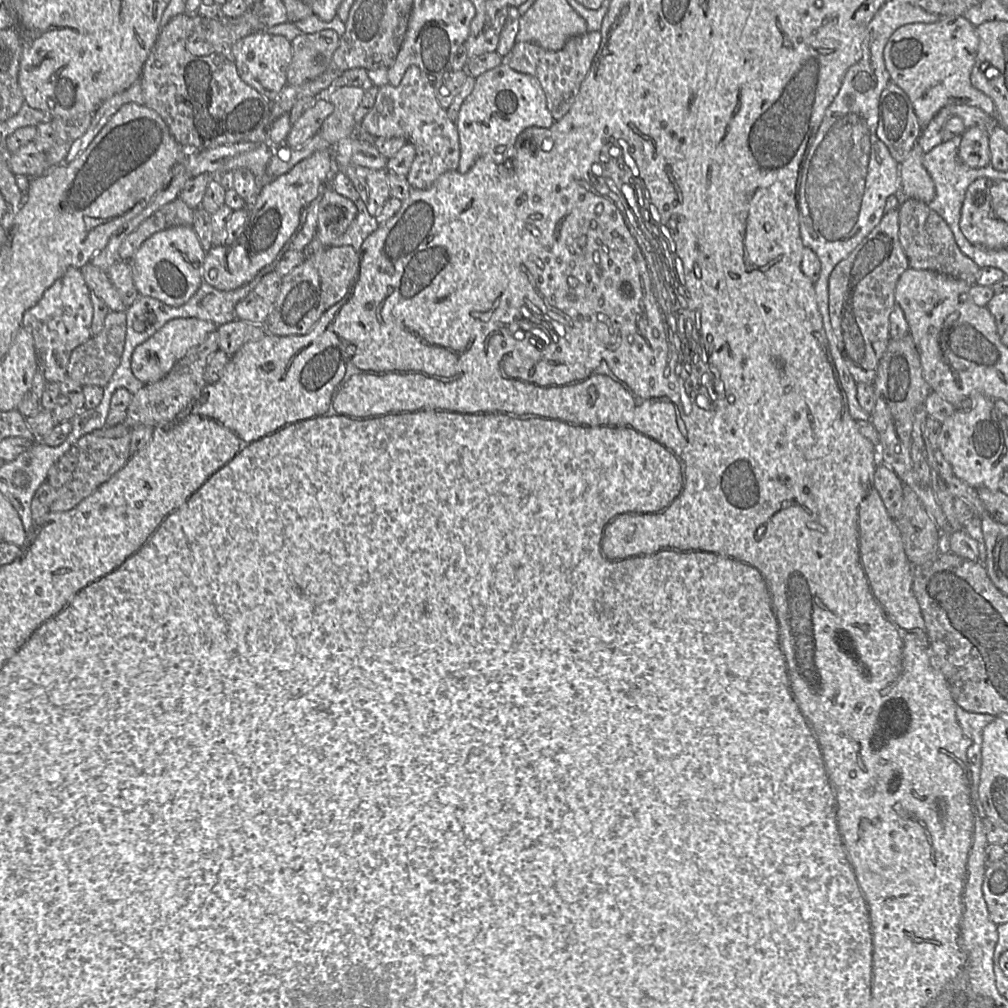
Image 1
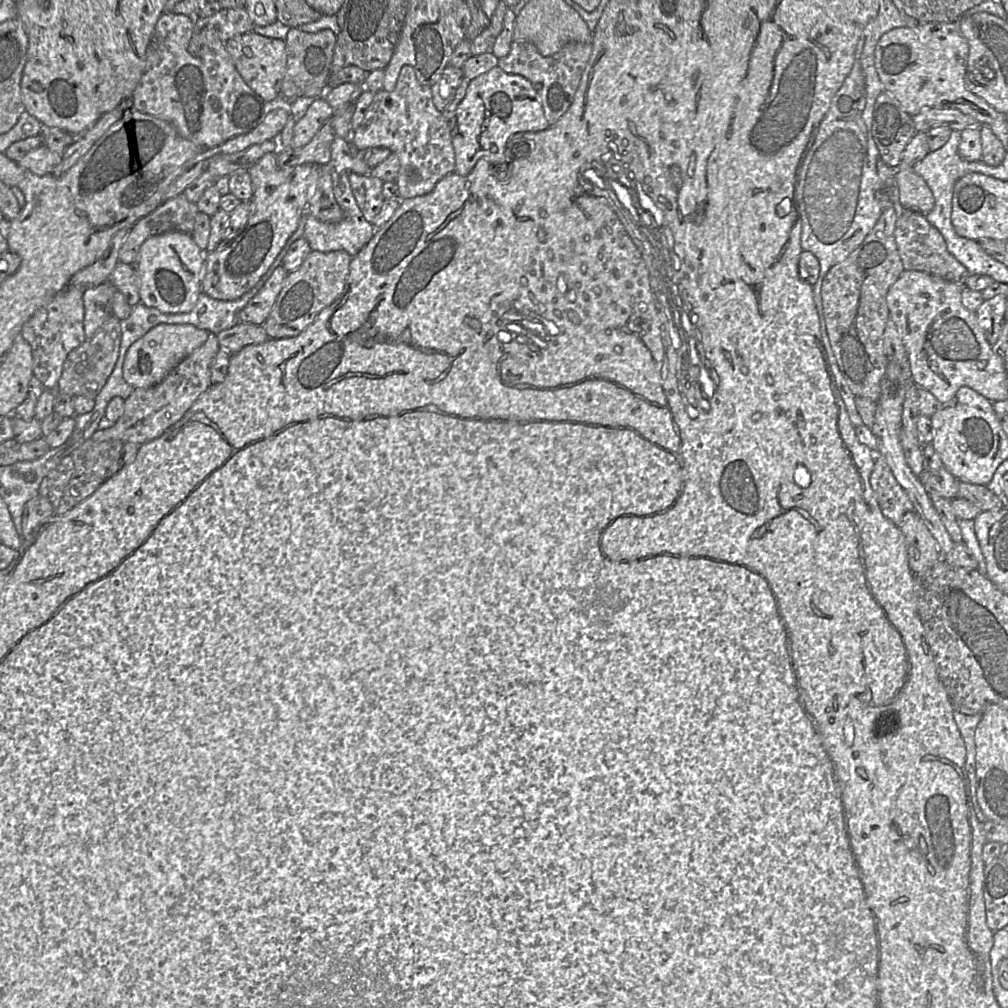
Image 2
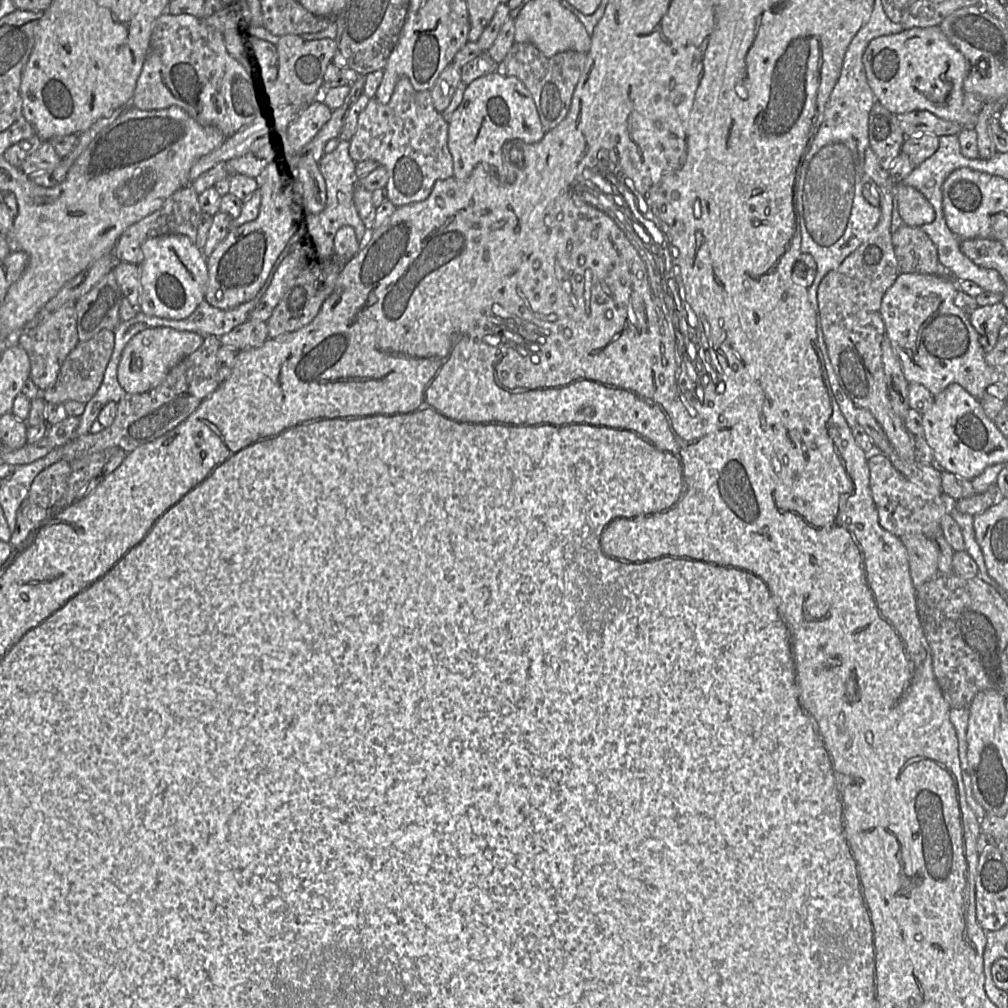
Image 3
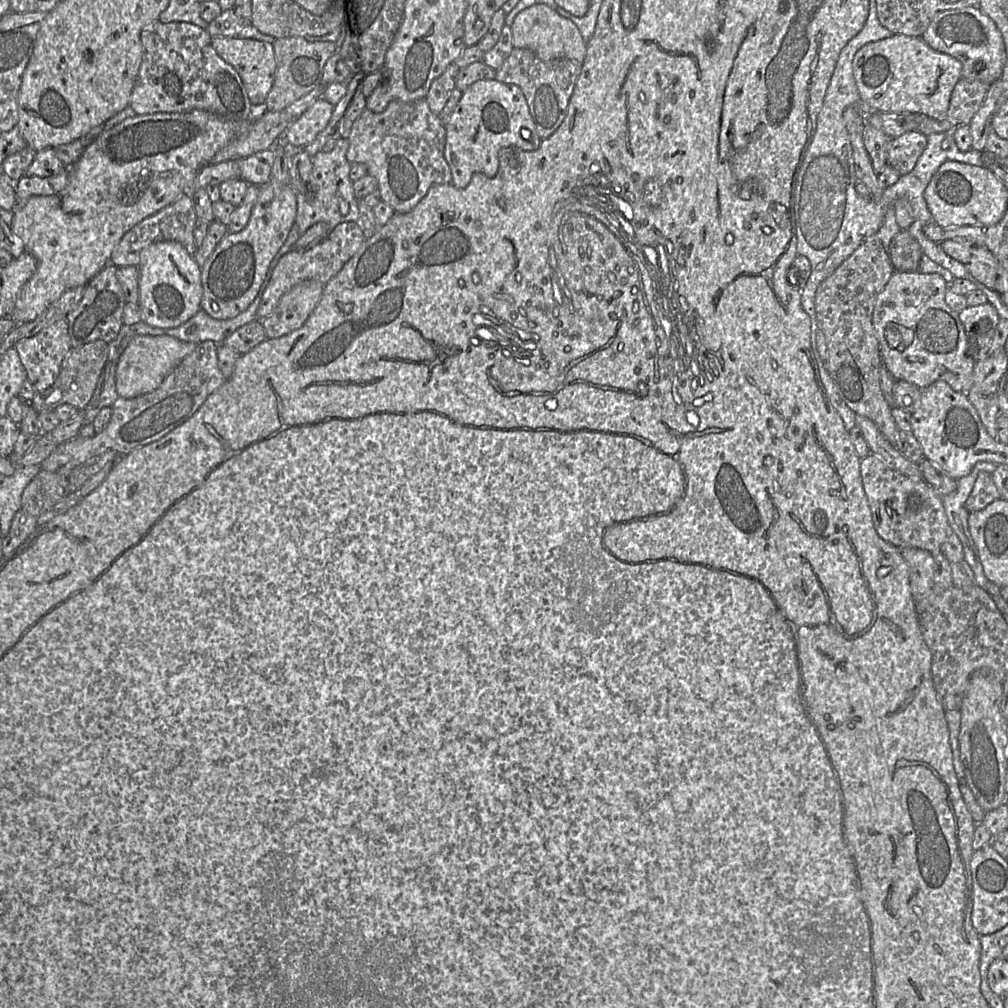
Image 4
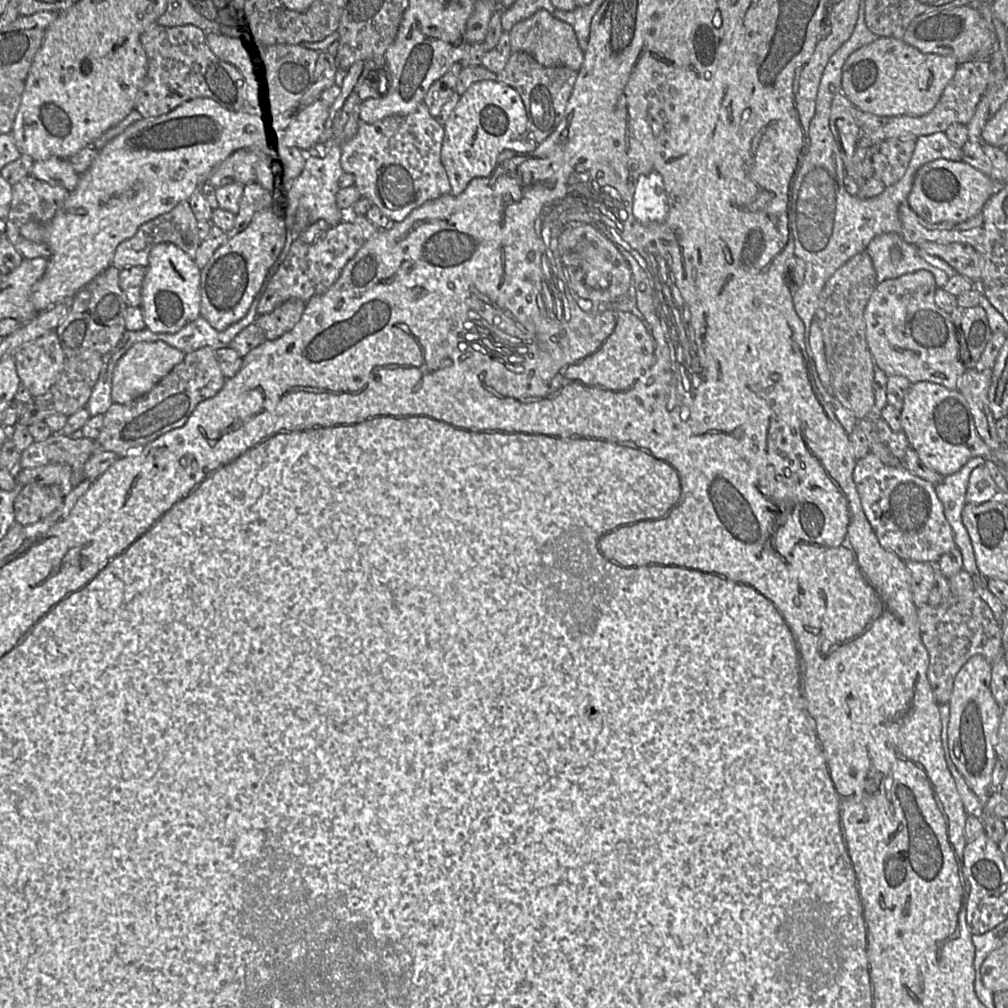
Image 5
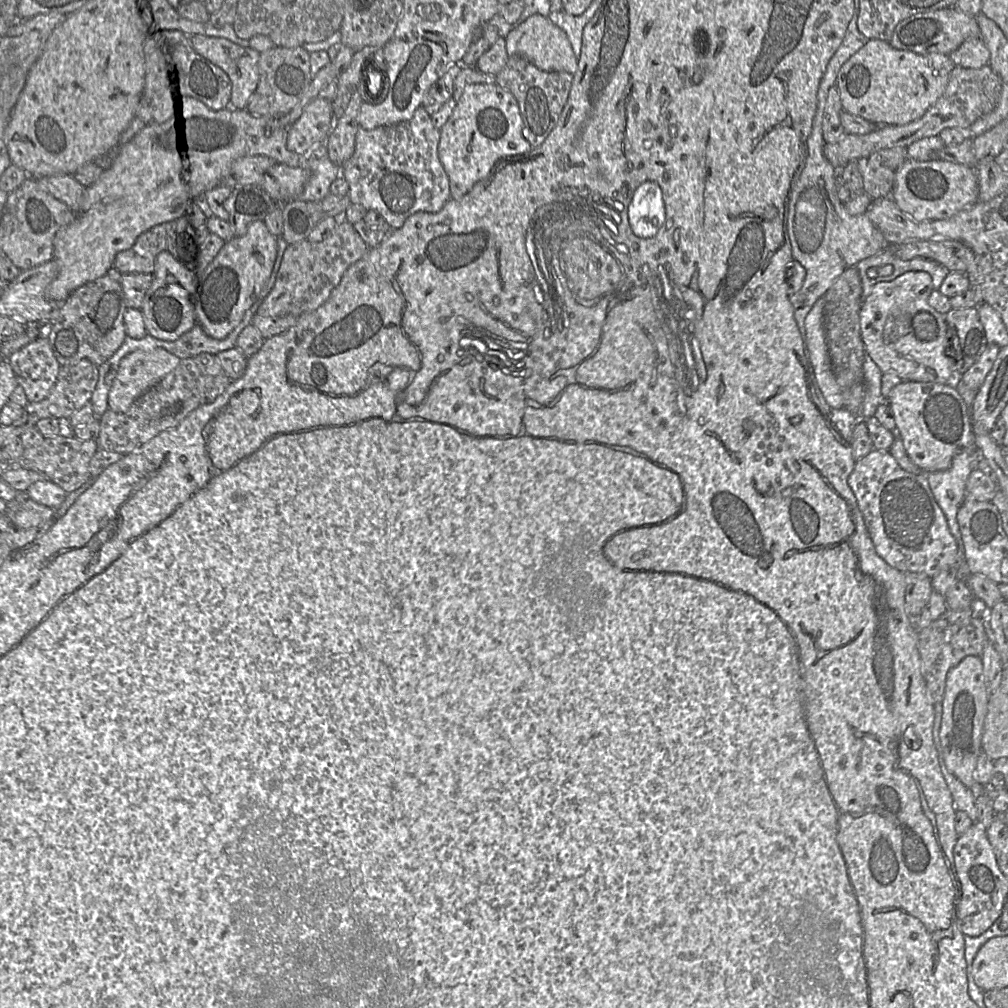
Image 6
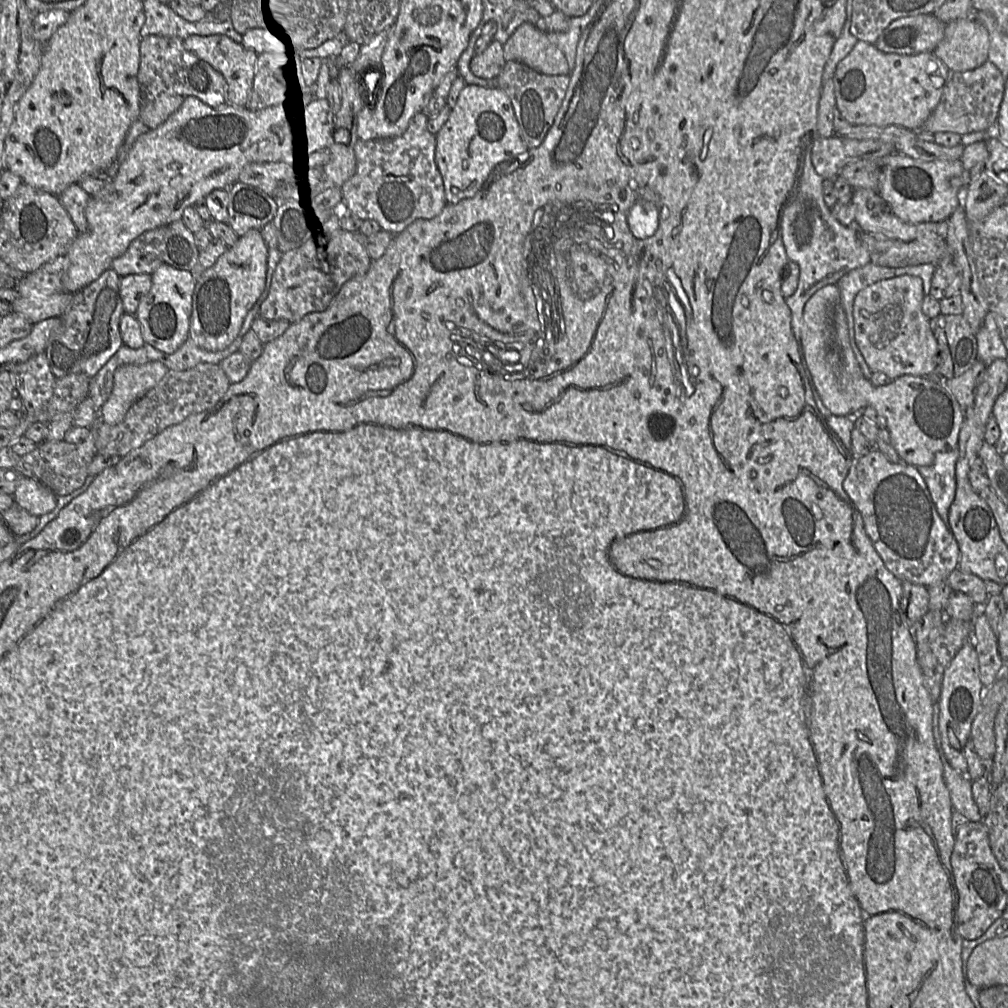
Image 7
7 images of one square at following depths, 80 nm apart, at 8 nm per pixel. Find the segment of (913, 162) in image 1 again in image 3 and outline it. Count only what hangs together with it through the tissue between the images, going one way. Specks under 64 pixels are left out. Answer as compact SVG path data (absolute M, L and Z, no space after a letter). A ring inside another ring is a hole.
M898 182L895 184L895 196L899 214L904 224L920 227L934 220L935 211L933 206L916 188Z

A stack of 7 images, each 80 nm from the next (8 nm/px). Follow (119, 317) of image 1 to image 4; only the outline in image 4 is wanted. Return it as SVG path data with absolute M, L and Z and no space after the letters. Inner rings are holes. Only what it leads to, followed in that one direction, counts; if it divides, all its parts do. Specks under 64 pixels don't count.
M96 340L82 347L71 349L62 362L55 382L48 389L36 392L30 405L38 414L53 411L62 404L69 404L78 410L84 410L95 390L108 356L108 350L109 343L103 340Z

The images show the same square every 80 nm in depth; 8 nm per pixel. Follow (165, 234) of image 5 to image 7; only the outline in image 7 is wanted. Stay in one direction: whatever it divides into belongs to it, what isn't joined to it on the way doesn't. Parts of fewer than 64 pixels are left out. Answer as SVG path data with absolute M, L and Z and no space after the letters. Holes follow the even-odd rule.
M182 219L146 231L130 243L123 255L113 260L111 268L120 277L132 274L152 275L162 264L168 264L179 270L191 271L198 262L200 253L194 237L194 234L186 228Z

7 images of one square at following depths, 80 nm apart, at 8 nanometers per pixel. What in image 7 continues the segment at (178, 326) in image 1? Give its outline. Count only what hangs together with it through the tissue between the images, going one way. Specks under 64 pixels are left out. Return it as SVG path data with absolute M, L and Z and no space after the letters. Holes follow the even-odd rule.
M159 361L119 366L114 373L111 394L99 409L98 419L109 425L121 422L129 408L152 389L168 370Z

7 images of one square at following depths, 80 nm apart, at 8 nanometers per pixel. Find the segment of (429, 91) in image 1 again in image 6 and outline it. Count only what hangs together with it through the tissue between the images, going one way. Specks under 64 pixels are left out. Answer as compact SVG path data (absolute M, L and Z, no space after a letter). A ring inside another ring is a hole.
M419 106L408 121L372 130L359 127L354 153L341 167L340 175L348 183L351 204L378 212L391 230L401 228L406 219L417 212L439 212L450 199L449 179L438 156L439 140L440 130L433 125L431 115L423 106Z

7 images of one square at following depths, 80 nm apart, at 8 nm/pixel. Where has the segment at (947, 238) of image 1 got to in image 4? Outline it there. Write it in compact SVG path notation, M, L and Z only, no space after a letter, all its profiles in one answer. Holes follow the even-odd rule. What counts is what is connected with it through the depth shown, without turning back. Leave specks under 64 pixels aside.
M900 230L891 240L889 256L895 271L917 272L923 255L921 245L908 230Z

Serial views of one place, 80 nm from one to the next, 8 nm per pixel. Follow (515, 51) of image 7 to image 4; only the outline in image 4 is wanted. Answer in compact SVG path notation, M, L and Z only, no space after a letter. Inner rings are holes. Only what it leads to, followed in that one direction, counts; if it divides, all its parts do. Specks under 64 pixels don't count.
M535 4L521 11L513 20L511 31L513 48L529 49L542 61L584 61L587 43L584 42L578 27L545 4Z

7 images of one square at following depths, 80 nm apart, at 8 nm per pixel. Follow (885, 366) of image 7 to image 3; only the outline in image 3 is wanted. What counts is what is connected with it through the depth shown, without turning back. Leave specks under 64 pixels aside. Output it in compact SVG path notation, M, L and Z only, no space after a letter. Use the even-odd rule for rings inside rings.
M900 272L882 297L880 313L885 325L885 335L909 383L924 386L933 396L941 393L949 384L955 383L979 400L988 386L998 381L998 373L985 362L985 353L979 343L978 334L969 321L969 314L954 304L958 290L956 281L949 278Z

